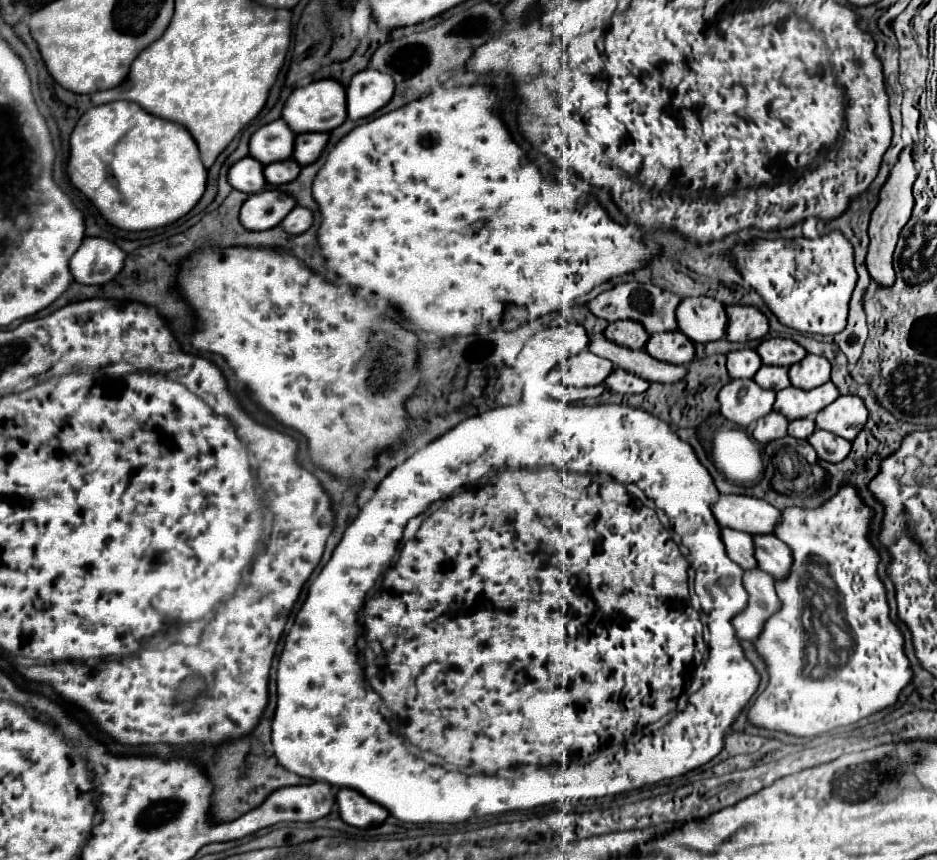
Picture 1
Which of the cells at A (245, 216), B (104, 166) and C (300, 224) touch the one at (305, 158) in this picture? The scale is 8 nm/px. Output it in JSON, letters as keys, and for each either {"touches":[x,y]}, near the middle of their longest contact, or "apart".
{"A":"apart","B":"apart","C":"apart"}

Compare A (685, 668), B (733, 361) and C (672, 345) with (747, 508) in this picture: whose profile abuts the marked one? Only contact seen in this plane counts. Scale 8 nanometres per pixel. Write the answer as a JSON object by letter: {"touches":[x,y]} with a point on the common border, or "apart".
{"A":{"touches":[714,514]},"B":"apart","C":"apart"}

